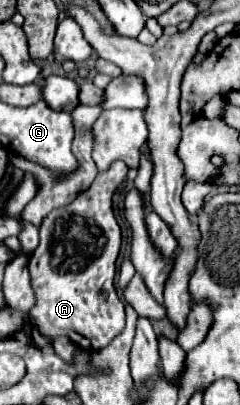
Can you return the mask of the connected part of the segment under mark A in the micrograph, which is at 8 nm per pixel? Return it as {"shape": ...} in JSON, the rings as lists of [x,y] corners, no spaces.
{"shape":[[[113,162],[111,170],[99,172],[81,196],[67,206],[51,210],[39,226],[41,242],[29,256],[35,306],[27,316],[47,338],[67,336],[79,348],[97,350],[105,348],[123,330],[123,302],[113,286],[121,228],[111,210],[111,196],[125,180],[125,174],[127,164]]]}

